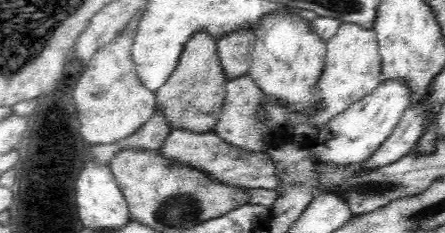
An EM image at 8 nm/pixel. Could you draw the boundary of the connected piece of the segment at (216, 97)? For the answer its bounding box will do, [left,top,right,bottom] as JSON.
[156,29,229,134]

